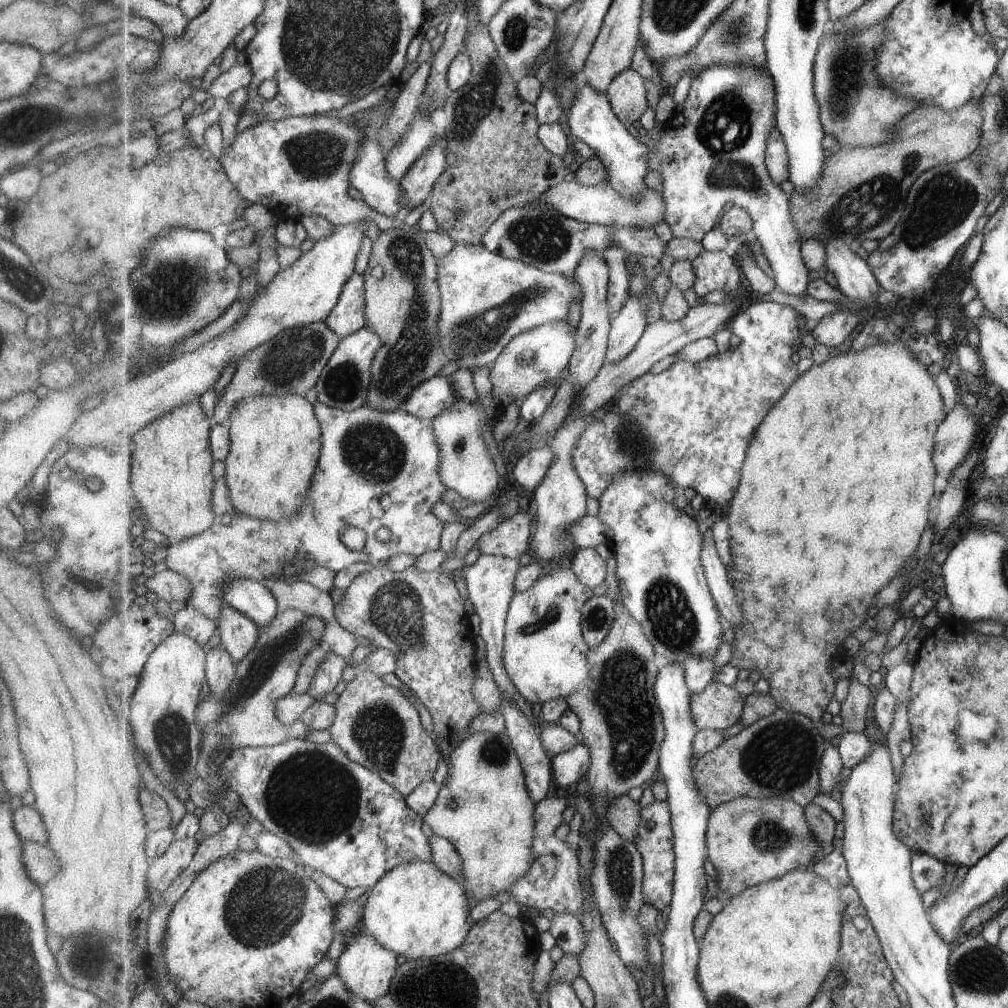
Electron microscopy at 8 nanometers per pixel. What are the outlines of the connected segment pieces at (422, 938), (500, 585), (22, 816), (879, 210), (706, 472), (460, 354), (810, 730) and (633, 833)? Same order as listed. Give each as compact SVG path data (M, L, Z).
M411 861L390 870L371 890L362 913L361 929L407 960L440 957L460 949L473 930L470 898L459 880L445 874L435 863Z
M481 555L476 563L466 569L464 574L467 584L468 598L474 607L476 614L480 617L480 636L485 642L486 658L494 674L496 683L504 698L515 703L528 716L528 719L541 728L542 722L539 716L535 716L532 704L518 691L513 679L508 675L504 665L504 644L506 641L506 620L509 607L516 593L516 576L521 570L519 559L495 555Z
M22 804L10 814L14 833L21 841L31 841L46 846L46 830L39 813L32 806Z
M973 97L966 105L951 112L939 105L921 105L901 121L898 134L891 142L876 147L841 146L837 152L826 158L823 177L812 193L807 189L802 191L794 189L790 194L792 217L803 240L807 238L819 241L844 240L853 244L855 240L863 242L867 238L880 243L887 238L899 224L909 191L921 174L936 166L965 160L981 147L984 125L982 100L983 98Z
M775 302L751 305L745 310L741 310L738 314L735 314L734 321L741 337L741 343L738 346L731 346L730 349L724 353L718 352L715 356L698 363L675 361L670 367L658 374L645 373L642 377L633 381L629 387L624 389L620 399L615 403L615 406L613 406L609 416L607 416L605 420L595 420L583 433L572 455L577 474L585 483L589 496L599 500L602 494L609 490L613 479L616 479L623 473L628 473L630 470L654 470L654 473L665 473L672 480L672 483L676 486L677 494L683 492L683 488L692 488L702 496L704 502L710 501L714 503L717 511L726 511L729 502L733 500L737 488L739 488L741 472L744 468L744 462L748 457L748 448L753 437L756 436L758 426L768 417L771 409L785 396L785 393L788 392L791 385L800 376L799 370L797 370L797 364L793 362L793 356L795 356L795 354L803 354L804 337L811 335L813 330L809 328L805 317L798 314L795 308Z
M457 242L448 255L438 258L436 262L439 266L438 282L440 284L440 299L442 302L439 328L440 333L442 334L442 341L438 344L438 348L444 355L444 358L448 359L448 362L455 362L457 368L473 371L476 368L481 368L481 366L486 366L488 369L491 369L494 366L496 358L504 352L504 349L507 348L509 342L515 338L516 334L535 329L549 321L566 322L567 318L569 318L569 312L571 312L571 302L573 302L573 298L578 298L579 303L582 304L582 288L580 287L580 284L574 280L574 276L571 278L559 273L548 273L533 265L527 264L525 261L507 258L505 255L489 250L483 242L481 242L479 246L463 246L461 243Z
M778 708L772 715L760 718L755 724L745 727L723 744L697 759L694 763L694 777L699 792L706 798L711 810L715 810L739 797L756 799L781 797L806 807L820 792L820 768L822 756L830 745L819 732L818 724L801 713Z
M624 794L608 806L606 816L624 839L636 844L642 817L641 809L639 802L634 801L632 796Z

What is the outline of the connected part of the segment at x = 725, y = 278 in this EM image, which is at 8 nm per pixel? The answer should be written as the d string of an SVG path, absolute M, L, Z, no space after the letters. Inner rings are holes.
M705 250L692 263L697 277L694 292L699 301L715 290L731 293L744 284L742 271L731 250Z

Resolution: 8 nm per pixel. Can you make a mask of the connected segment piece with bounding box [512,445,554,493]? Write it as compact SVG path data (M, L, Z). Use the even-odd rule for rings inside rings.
M549 445L542 449L533 449L518 459L512 473L518 483L533 493L541 486L553 461L554 452Z

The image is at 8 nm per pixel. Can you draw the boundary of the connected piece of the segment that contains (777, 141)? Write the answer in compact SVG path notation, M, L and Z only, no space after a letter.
M775 128L768 140L766 163L771 178L777 184L790 180L790 158L787 143L780 130Z

